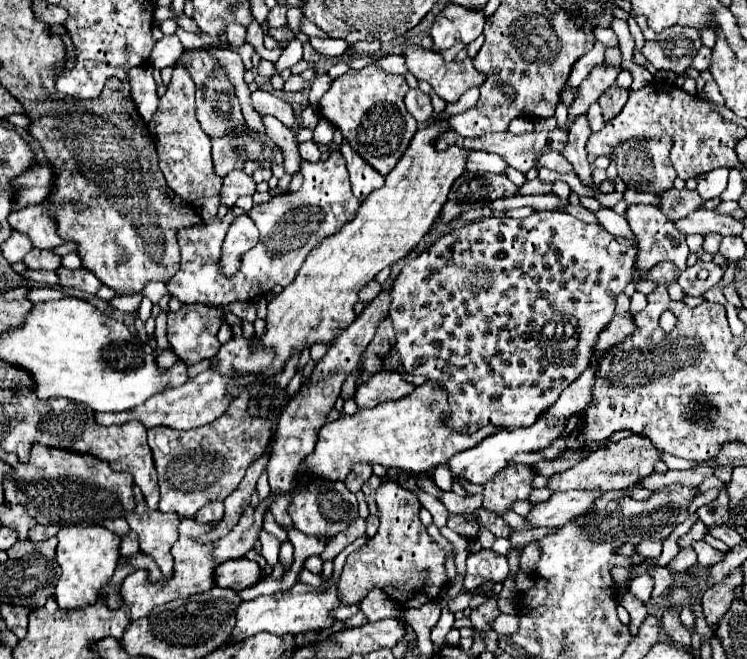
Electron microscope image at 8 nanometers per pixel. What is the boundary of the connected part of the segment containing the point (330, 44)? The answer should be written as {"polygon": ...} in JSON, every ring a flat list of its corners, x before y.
{"polygon":[[310,37,310,45,314,49,318,49,318,53,330,55,330,57,340,57,346,53,346,49,350,47,348,43,344,43,344,39,318,39,318,37]]}

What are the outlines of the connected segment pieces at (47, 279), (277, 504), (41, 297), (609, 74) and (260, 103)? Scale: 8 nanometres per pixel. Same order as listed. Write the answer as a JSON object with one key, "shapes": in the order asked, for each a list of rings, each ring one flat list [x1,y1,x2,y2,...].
{"shapes":[[[28,269,26,273,22,273,26,279,32,279,32,281,36,281,36,283,42,283,42,285,52,285,52,287,56,287,58,285,58,275,56,275,56,271,32,271,32,269]],[[282,495,282,497,276,497,274,503,270,505,270,513,274,515,276,523,284,529,290,529,292,527,292,519,288,515,288,505,290,505,290,495]],[[32,287,28,293,28,299,34,303,40,301,54,301,54,299,64,299,66,293,60,289,52,289,52,287]],[[598,65,592,69,592,73,582,81,582,85,578,87,578,99,574,101,572,107,568,107,568,125,572,121,572,117,578,113,586,113,588,111,588,105,594,103,614,81,616,81,616,75,620,73,620,69,616,67,604,67,604,65]],[[256,89,252,91,252,107,262,113,262,115,274,115,278,117,284,125,288,125,290,129,296,129,298,125,298,119,292,111,292,107,288,103,284,103,282,99,278,99,274,93,270,91,264,91,264,89]]]}

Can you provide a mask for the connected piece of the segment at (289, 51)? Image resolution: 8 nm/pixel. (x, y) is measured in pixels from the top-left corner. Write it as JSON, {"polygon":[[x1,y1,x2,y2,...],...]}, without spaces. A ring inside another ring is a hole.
{"polygon":[[294,39,294,41,288,43,288,47,282,51,280,59,276,61,276,69,278,69,278,73,280,73,282,69,286,69,286,67,296,65,300,59,302,59,302,43,300,43,298,39]]}

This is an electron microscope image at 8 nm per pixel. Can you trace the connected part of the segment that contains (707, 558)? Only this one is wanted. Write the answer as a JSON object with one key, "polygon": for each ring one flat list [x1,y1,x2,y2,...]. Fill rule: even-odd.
{"polygon":[[704,541,694,543,694,551,698,553,698,563,700,563,702,567,716,565,716,563,720,563,720,561,726,557,726,553,722,553,722,551,718,551,718,549,710,547,710,545,708,545,708,543,704,543]]}

